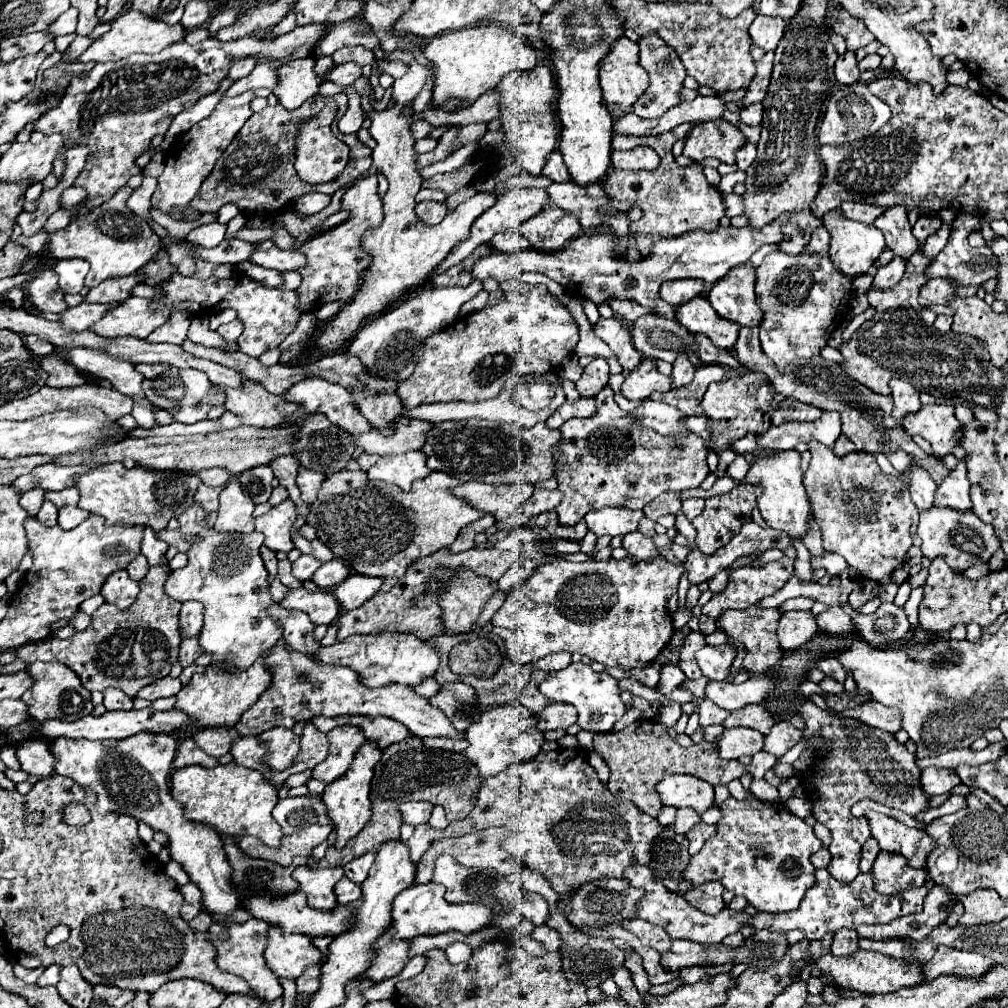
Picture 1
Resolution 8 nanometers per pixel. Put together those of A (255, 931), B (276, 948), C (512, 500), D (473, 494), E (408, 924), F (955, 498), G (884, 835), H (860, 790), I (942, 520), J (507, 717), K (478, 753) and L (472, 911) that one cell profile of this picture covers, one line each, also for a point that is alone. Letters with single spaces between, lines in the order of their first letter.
A
B
C D
E L
F
G
H
I
J K

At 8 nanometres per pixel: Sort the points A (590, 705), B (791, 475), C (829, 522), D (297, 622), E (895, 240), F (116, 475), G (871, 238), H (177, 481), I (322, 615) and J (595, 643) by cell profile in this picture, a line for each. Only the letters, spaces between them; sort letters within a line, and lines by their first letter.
A
B
C
D
E
F H
G
I
J

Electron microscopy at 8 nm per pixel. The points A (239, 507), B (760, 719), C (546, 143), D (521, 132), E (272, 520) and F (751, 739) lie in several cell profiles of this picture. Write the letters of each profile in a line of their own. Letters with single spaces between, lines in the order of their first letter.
A
B
C D
E
F

